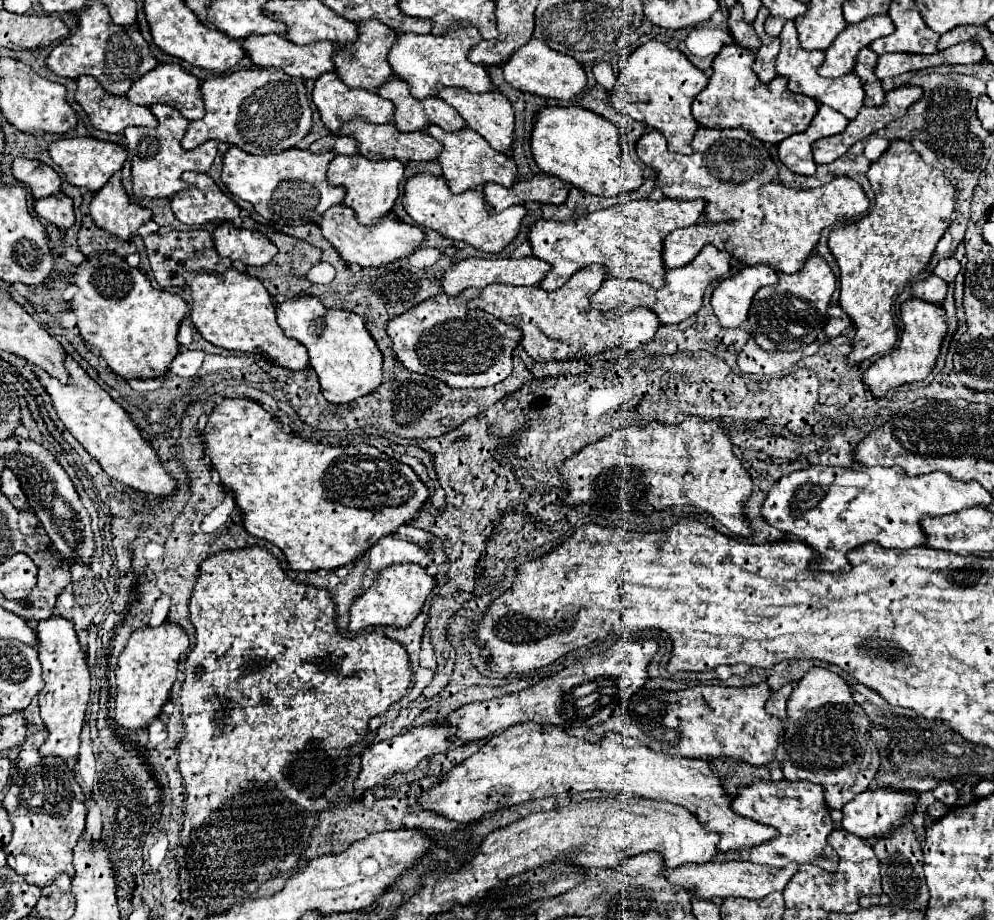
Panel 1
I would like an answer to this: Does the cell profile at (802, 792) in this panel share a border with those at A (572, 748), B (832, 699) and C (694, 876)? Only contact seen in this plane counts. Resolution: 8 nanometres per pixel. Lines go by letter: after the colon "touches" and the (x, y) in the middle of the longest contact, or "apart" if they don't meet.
A: touches (754, 821)
B: touches (812, 783)
C: touches (759, 863)

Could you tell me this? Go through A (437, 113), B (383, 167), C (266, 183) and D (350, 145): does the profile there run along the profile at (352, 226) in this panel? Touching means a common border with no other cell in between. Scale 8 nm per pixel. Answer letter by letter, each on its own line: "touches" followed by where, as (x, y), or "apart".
A: apart
B: touches (356, 216)
C: touches (328, 210)
D: apart

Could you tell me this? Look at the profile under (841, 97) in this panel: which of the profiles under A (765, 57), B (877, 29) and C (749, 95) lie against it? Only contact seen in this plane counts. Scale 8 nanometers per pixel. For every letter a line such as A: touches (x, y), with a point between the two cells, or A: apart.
A: touches (777, 55)
B: touches (826, 76)
C: touches (796, 92)

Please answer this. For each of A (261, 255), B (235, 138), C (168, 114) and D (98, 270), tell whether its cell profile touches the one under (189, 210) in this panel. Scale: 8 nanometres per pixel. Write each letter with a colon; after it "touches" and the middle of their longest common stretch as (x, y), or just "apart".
A: touches (230, 223)
B: apart
C: touches (185, 181)
D: apart

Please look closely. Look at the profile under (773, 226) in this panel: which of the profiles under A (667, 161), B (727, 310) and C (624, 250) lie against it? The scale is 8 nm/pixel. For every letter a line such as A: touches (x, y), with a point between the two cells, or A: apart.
A: touches (749, 217)
B: touches (766, 265)
C: touches (664, 240)

